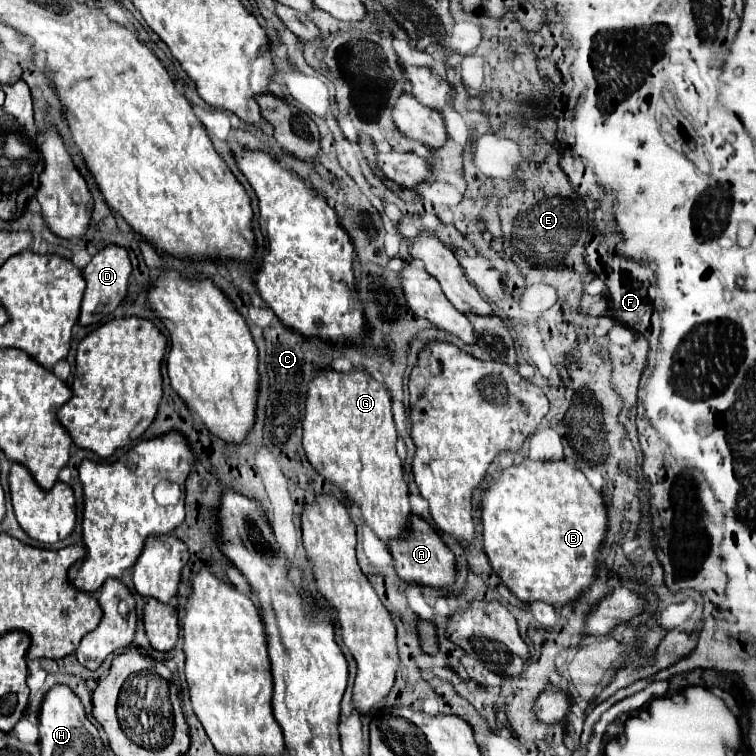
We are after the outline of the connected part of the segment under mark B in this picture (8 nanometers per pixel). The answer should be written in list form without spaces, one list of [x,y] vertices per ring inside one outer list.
[[[523,461],[523,463],[515,463],[507,469],[501,471],[499,479],[495,479],[489,489],[485,491],[483,499],[481,499],[481,525],[483,525],[483,551],[487,553],[489,557],[489,563],[493,567],[493,571],[499,575],[499,579],[509,587],[509,591],[513,595],[517,595],[523,603],[529,603],[529,601],[545,601],[545,603],[559,603],[559,605],[565,605],[565,603],[571,603],[575,601],[583,589],[589,587],[589,583],[595,579],[595,567],[597,567],[597,559],[595,559],[595,553],[599,551],[603,539],[605,539],[605,531],[607,531],[607,509],[605,509],[605,503],[603,503],[603,497],[599,491],[595,491],[587,477],[573,465],[565,463],[565,461]]]

